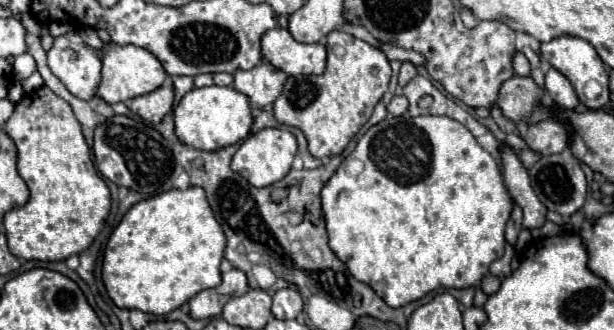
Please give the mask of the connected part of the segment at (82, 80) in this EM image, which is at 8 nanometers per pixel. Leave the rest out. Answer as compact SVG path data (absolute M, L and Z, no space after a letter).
M67 36L55 38L51 50L47 52L51 72L73 96L81 100L97 96L97 86L101 82L101 60L101 50L95 50L85 42L73 42Z

